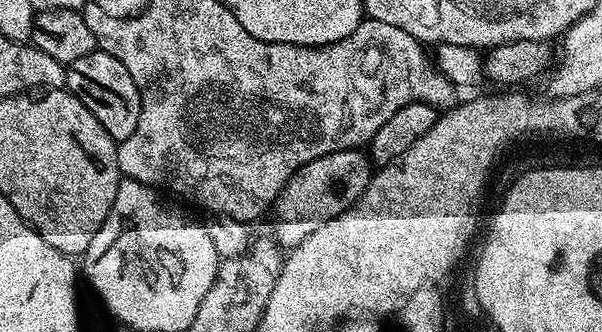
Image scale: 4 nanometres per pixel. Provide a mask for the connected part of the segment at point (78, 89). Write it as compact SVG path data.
M96 51L69 63L65 71L65 89L77 97L99 123L103 123L103 131L107 131L113 141L125 141L127 135L139 127L141 96L135 87L135 79L131 79L127 67L123 67L115 55Z

